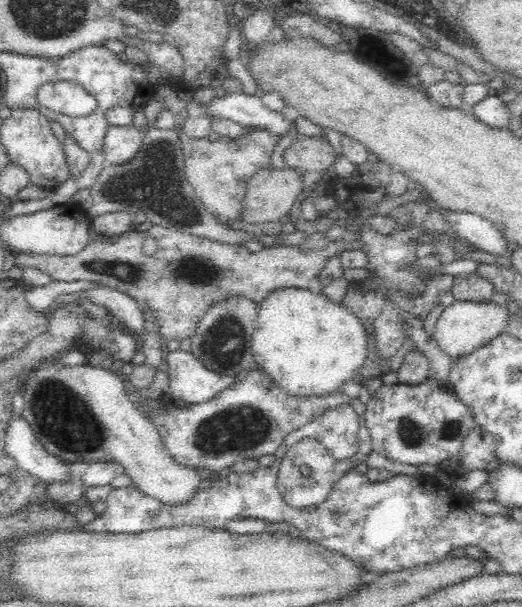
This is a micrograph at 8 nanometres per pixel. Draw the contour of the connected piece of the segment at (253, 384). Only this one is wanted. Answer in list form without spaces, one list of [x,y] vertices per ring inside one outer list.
[[[258,368],[248,372],[242,382],[232,384],[228,390],[222,390],[208,402],[168,408],[164,414],[140,414],[154,426],[160,446],[172,458],[172,462],[190,468],[202,466],[212,472],[222,472],[224,468],[232,468],[232,464],[242,458],[260,460],[262,456],[274,456],[292,430],[344,404],[354,406],[358,416],[358,450],[350,458],[334,458],[324,444],[312,438],[300,440],[282,458],[278,488],[284,496],[284,502],[292,504],[292,508],[312,508],[314,504],[326,500],[328,490],[340,478],[340,474],[346,470],[356,470],[356,466],[360,466],[374,450],[370,442],[370,430],[366,426],[366,406],[360,402],[360,398],[348,398],[342,390],[328,394],[290,394],[268,374],[268,370]]]

